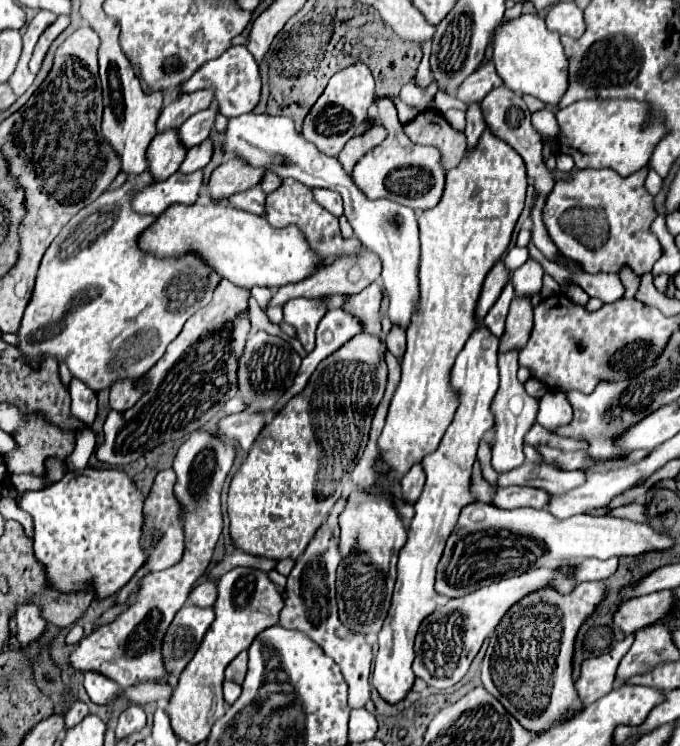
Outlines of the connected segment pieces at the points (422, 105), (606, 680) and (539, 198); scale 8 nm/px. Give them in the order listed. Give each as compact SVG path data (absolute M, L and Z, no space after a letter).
M433 81L426 90L420 90L413 83L408 83L401 89L400 98L418 110L426 110L430 101L438 90L437 83Z
M627 636L623 642L619 642L613 652L599 656L599 658L589 658L581 666L581 678L575 682L575 688L585 704L593 704L595 700L603 698L611 688L615 680L617 666L621 658L627 654L631 648L635 636Z
M499 86L495 90L491 90L483 102L481 102L481 112L485 116L485 122L489 126L489 130L501 138L503 142L507 142L515 152L519 152L519 156L525 160L525 166L527 169L527 176L533 180L533 186L535 186L535 198L533 198L533 208L531 208L531 224L533 224L533 244L549 258L549 260L557 260L557 248L555 244L551 242L549 234L547 234L547 228L541 220L541 212L543 212L543 204L549 196L549 192L553 190L553 184L555 184L555 176L553 172L545 166L543 162L543 142L541 142L541 136L537 134L537 130L533 128L531 124L531 112L527 108L527 104L523 102L523 98L515 92L511 92L509 88L505 86Z

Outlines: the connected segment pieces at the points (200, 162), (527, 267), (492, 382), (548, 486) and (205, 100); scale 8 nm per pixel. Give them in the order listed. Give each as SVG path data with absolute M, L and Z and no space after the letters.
M207 138L205 142L189 148L187 158L183 160L179 172L187 172L187 174L189 174L189 172L195 172L195 170L199 170L199 168L205 168L205 166L209 164L211 156L213 156L213 140Z
M529 258L521 268L513 272L513 286L517 296L533 296L541 290L541 278L543 278L543 268L537 260Z
M507 284L499 300L495 302L495 306L483 318L483 326L471 334L465 348L459 352L451 372L451 386L459 392L461 404L445 436L441 438L437 450L427 454L421 462L427 474L427 482L421 498L415 504L415 518L411 520L411 526L407 532L409 534L407 544L399 552L393 602L385 618L385 624L379 632L379 652L375 656L375 670L371 680L371 686L379 692L379 696L387 704L397 704L405 700L413 688L413 682L415 682L415 674L411 670L411 664L415 660L413 644L415 644L415 636L417 636L417 628L421 626L421 620L425 620L425 616L429 616L437 608L435 604L437 592L433 586L435 586L435 570L443 556L445 540L457 526L457 516L461 514L461 508L465 504L475 502L475 496L471 494L471 472L473 472L479 440L493 426L491 404L499 384L499 372L497 372L499 340L497 338L501 338L505 332L505 318L507 318L511 300L513 300L513 286Z
M525 462L517 470L499 474L495 486L533 486L541 488L549 494L563 494L571 488L577 488L579 484L585 482L583 472L563 472L547 464L535 464L535 462Z
M203 88L193 94L183 94L163 108L157 120L157 130L163 132L167 128L179 128L189 116L209 108L211 104L213 104L213 88Z

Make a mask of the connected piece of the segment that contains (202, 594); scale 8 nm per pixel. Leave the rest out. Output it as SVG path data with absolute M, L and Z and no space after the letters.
M211 580L197 584L189 594L189 604L195 606L213 606L215 600L217 600L217 586Z

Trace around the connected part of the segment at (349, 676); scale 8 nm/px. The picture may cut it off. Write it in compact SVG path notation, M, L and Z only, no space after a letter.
M321 526L313 540L309 542L307 550L297 558L291 574L287 576L287 586L283 590L285 608L281 610L279 624L287 630L305 632L313 642L317 642L327 652L327 656L331 656L339 664L343 678L349 684L349 706L361 708L371 698L369 668L373 652L371 646L365 642L365 636L343 628L343 624L337 618L335 576L339 562L341 562L339 542L335 540L327 526Z

